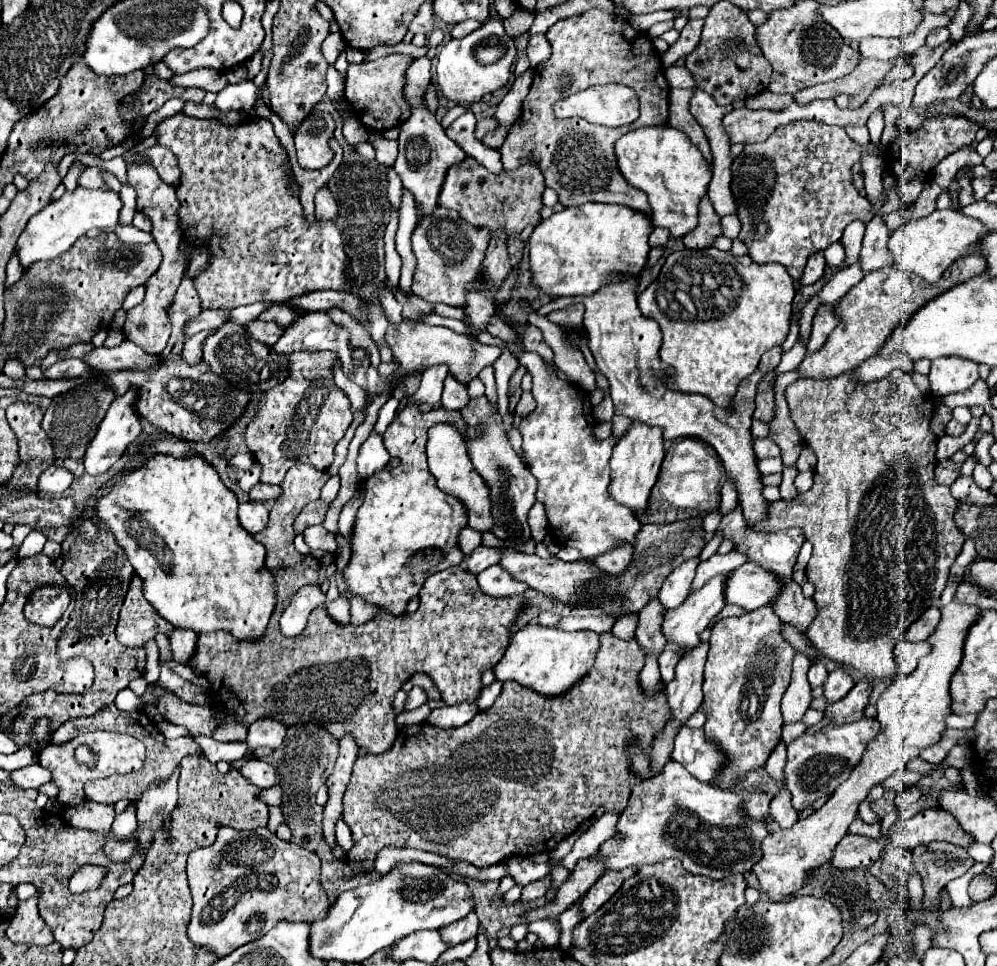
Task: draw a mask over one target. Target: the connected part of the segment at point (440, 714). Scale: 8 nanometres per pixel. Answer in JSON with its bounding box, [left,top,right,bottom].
[425,703,479,727]

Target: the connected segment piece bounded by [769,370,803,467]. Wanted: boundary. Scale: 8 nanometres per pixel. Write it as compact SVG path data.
M793 370L777 377L774 384L775 419L769 425L769 439L775 441L781 449L781 459L785 467L795 467L795 461L803 449L803 439L799 437L795 425L789 419L789 409L785 399L788 385L800 379L799 373Z

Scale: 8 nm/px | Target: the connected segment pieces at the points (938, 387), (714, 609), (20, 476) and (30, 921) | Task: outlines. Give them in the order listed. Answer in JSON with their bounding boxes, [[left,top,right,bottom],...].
[[927,357,979,397],[659,575,725,683],[7,403,55,489],[7,891,53,947]]

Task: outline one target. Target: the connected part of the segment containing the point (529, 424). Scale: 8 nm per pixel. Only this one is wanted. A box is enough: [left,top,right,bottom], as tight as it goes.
[519,353,641,559]

